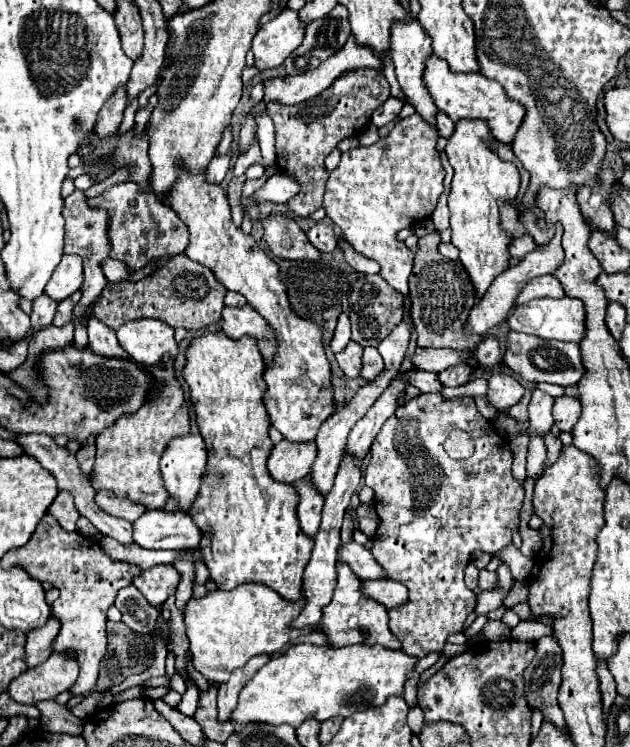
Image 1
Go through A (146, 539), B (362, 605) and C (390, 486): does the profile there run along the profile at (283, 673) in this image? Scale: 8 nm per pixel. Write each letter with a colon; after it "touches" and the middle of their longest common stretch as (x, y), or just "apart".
A: apart
B: touches (364, 643)
C: touches (409, 655)

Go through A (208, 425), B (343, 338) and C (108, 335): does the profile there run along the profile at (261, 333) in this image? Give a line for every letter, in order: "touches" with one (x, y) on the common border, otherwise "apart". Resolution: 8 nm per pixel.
A: touches (247, 335)
B: apart
C: apart

